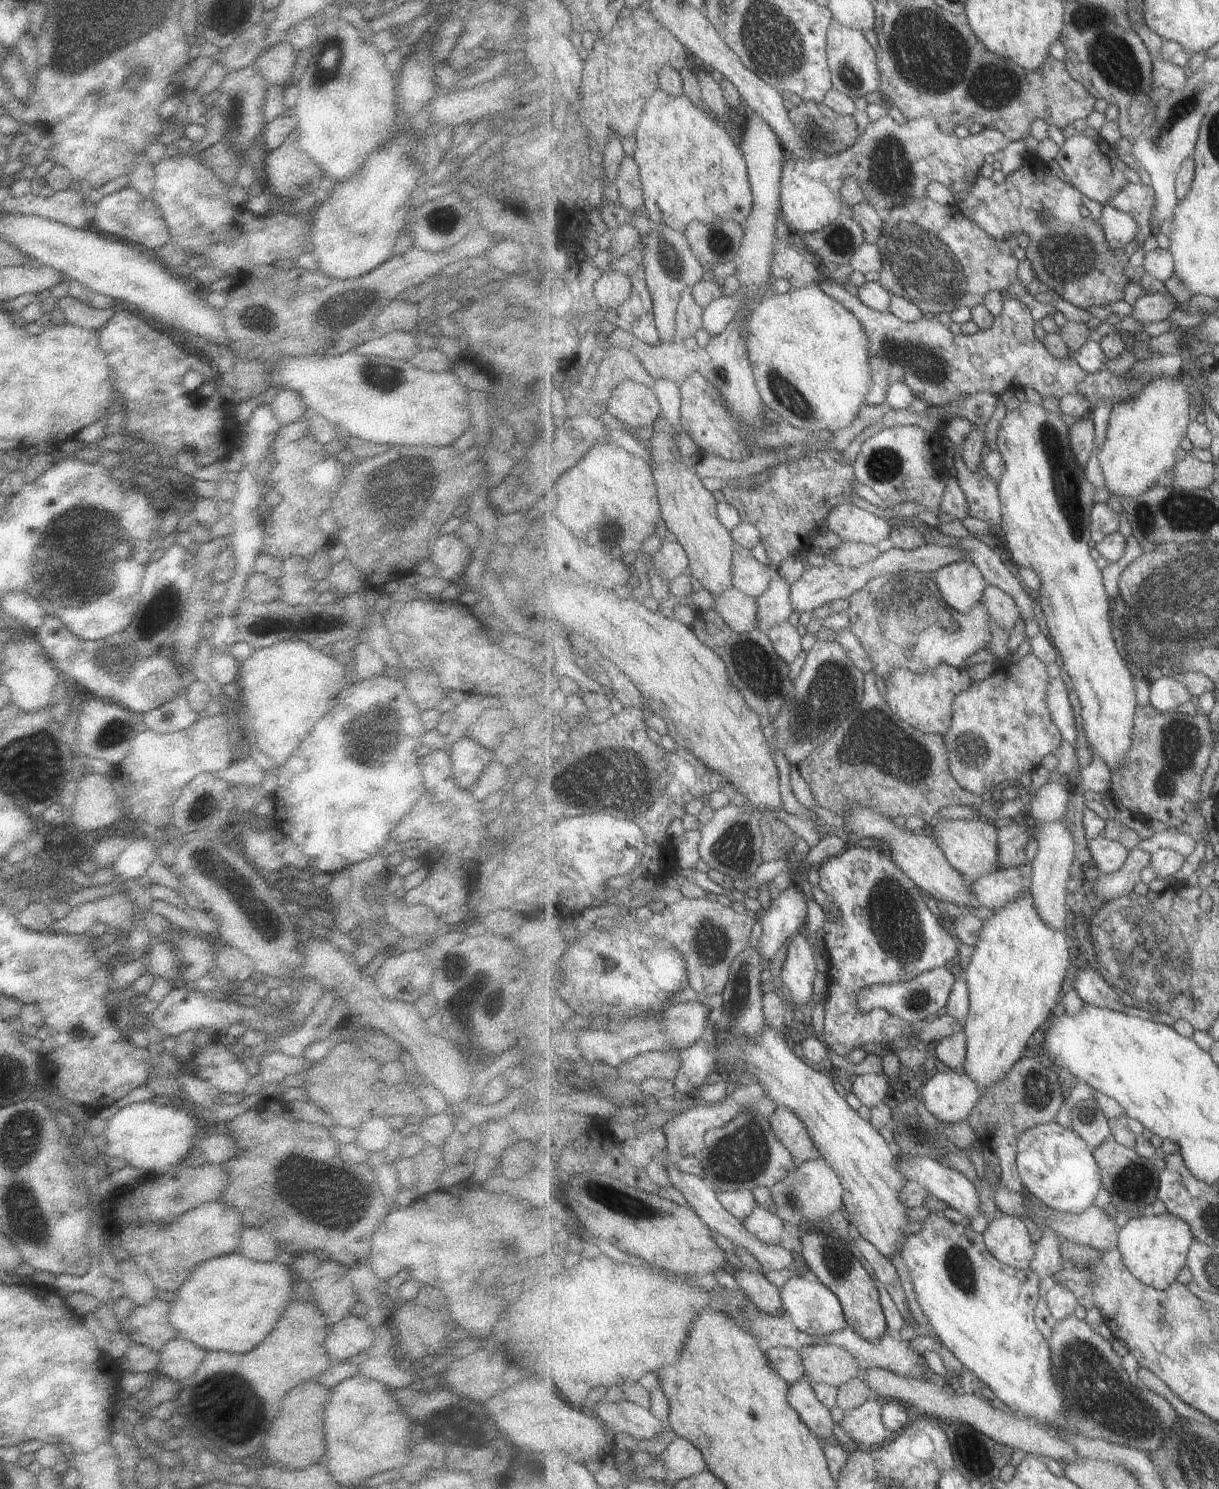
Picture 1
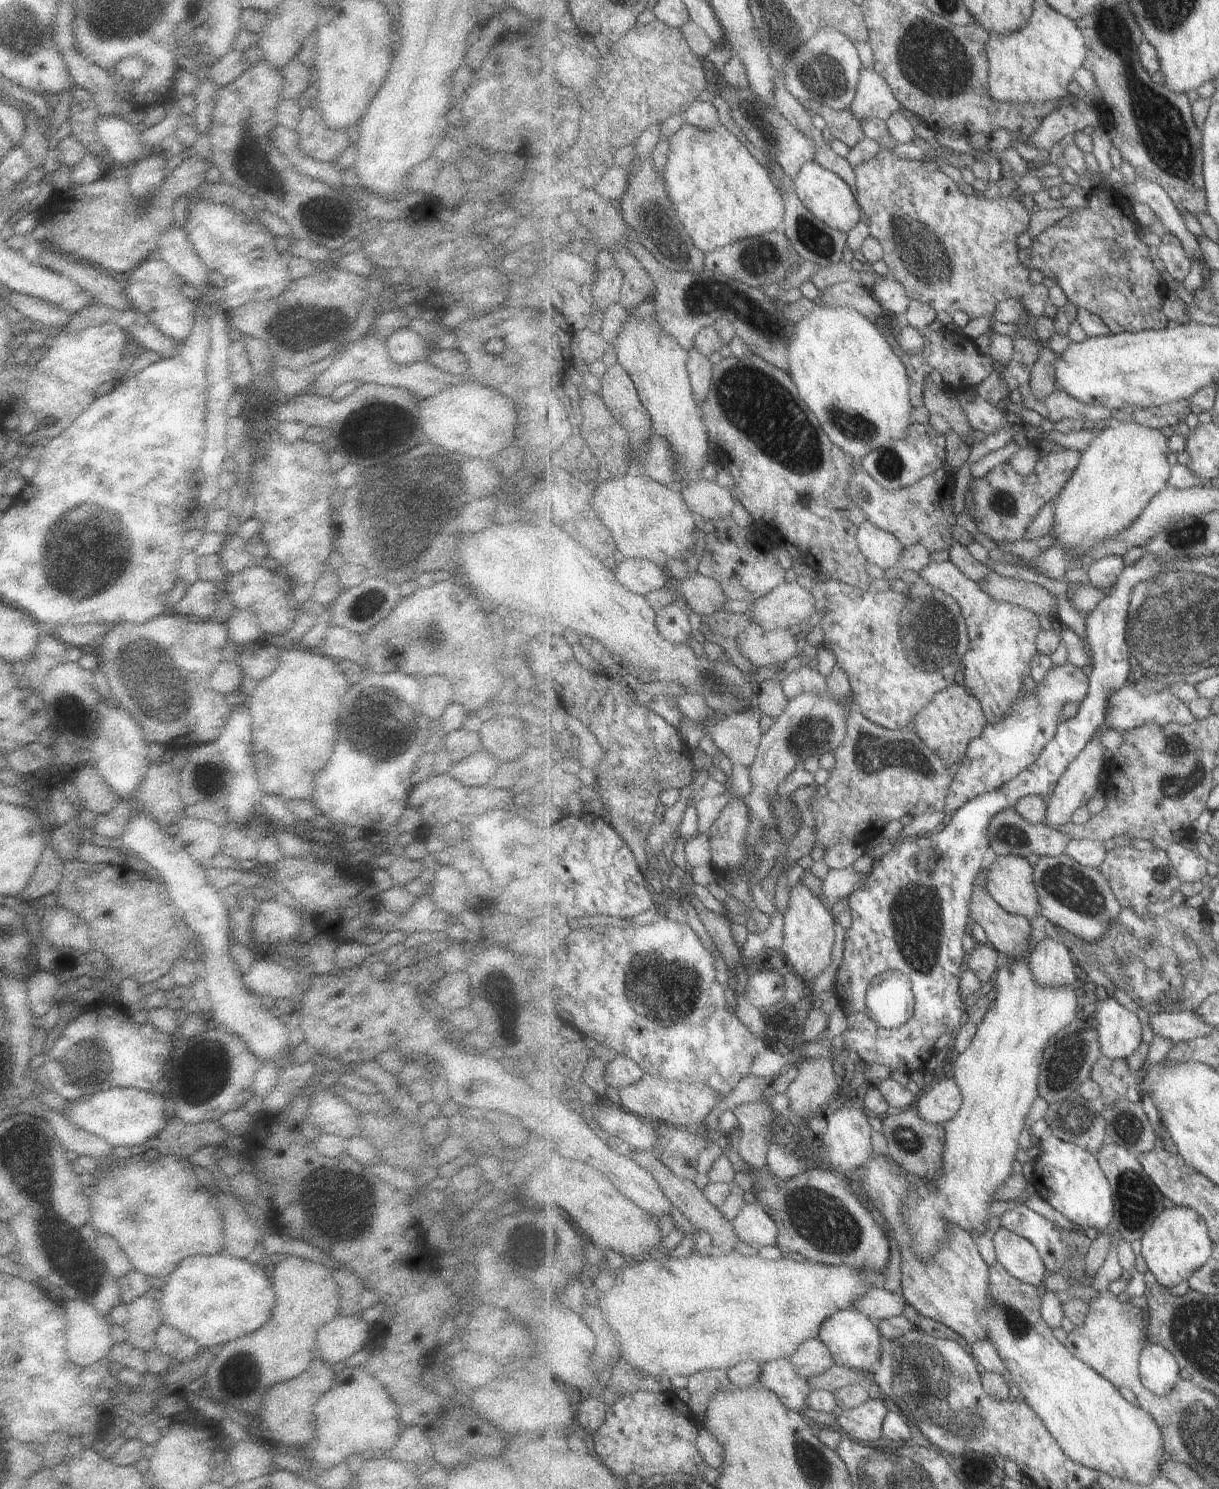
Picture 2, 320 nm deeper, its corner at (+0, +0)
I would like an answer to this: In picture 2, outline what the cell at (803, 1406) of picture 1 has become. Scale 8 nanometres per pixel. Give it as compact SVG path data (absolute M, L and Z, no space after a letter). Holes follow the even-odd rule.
M788 1358L763 1362L758 1383L772 1390L787 1408L802 1412L812 1391L808 1379L795 1372Z

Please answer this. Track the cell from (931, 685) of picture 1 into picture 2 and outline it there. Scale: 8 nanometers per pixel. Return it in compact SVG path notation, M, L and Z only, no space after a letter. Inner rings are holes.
M953 683L951 687L938 692L935 698L919 714L916 714L914 730L933 752L936 752L946 765L963 763L969 743L984 734L988 718L980 700L969 692L965 685Z

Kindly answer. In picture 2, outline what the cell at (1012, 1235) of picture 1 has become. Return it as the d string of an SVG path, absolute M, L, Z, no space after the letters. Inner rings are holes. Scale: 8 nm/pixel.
M996 1226L994 1245L998 1261L1014 1277L1035 1286L1044 1284L1046 1266L1032 1241L1008 1228Z

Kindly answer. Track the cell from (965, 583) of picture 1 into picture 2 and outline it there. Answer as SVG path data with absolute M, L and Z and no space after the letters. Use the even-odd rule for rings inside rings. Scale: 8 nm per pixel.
M950 558L945 562L929 563L919 576L933 588L950 594L960 604L969 625L970 638L970 651L962 659L964 685L980 700L988 722L993 725L1001 723L1014 710L1024 688L1027 690L1023 676L1029 675L1031 656L1037 652L1035 638L1041 632L1040 614L1009 601L994 599Z

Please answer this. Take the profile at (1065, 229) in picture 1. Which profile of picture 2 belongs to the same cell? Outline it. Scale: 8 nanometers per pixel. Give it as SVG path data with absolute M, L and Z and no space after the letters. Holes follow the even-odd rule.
M1095 185L1087 192L1086 196L1087 206L1084 208L1073 208L1076 210L1075 213L1071 212L1066 217L1063 217L1059 222L1055 222L1054 225L1049 226L1043 231L1039 236L1032 241L1032 246L1027 249L1020 249L1018 252L1019 260L1029 268L1029 270L1043 271L1044 274L1050 276L1054 282L1060 286L1065 292L1069 302L1073 303L1078 308L1086 308L1092 313L1098 314L1110 328L1111 333L1122 333L1129 331L1136 333L1139 331L1144 331L1147 329L1164 329L1172 325L1170 318L1167 318L1164 308L1164 300L1169 294L1169 290L1159 274L1159 270L1155 267L1155 264L1151 262L1152 257L1149 256L1149 246L1142 242L1137 234L1137 229L1139 228L1139 222L1135 218L1133 213L1133 203L1121 192L1121 190L1113 189L1108 185Z

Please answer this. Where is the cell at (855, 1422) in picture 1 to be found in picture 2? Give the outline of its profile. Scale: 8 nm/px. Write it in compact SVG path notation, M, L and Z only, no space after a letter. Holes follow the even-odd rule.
M869 1399L855 1408L842 1411L836 1418L836 1427L854 1441L877 1442L883 1436L883 1420L889 1413L885 1402Z

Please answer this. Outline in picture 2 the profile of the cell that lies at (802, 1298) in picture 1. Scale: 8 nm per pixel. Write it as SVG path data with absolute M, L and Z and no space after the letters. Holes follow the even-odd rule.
M855 1309L837 1311L821 1327L818 1337L829 1347L834 1356L834 1364L863 1373L873 1373L875 1376L875 1370L882 1358L883 1336L877 1323L865 1313Z

